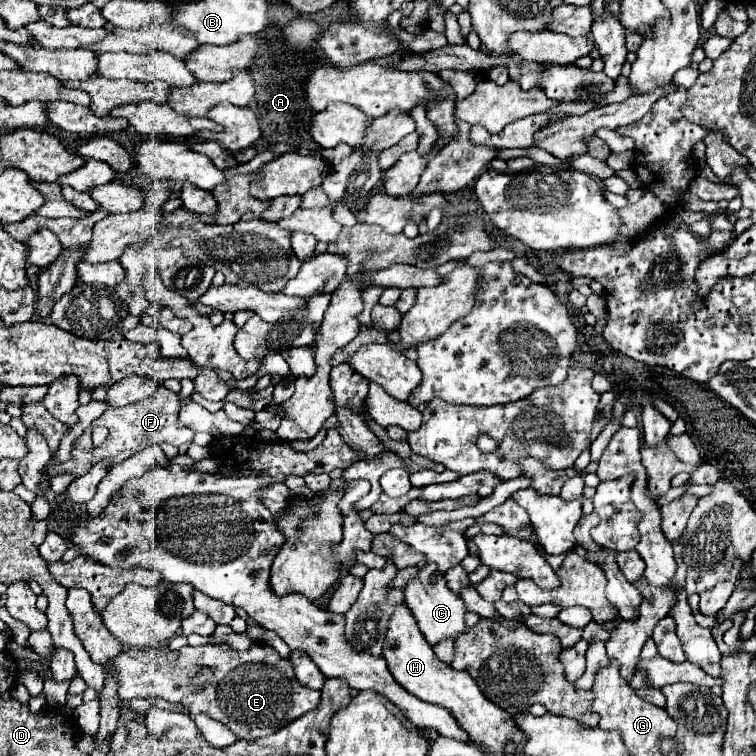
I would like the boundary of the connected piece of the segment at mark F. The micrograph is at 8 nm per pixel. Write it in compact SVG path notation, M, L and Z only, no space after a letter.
M158 384L156 392L148 398L140 400L140 402L134 402L134 404L128 404L128 406L122 406L122 408L108 408L94 422L94 426L108 426L108 430L110 430L108 438L100 446L94 446L92 444L92 426L86 428L82 438L78 438L76 444L74 444L72 460L66 462L66 464L56 464L48 472L52 476L58 476L62 472L74 472L77 477L80 477L100 460L108 460L108 464L114 466L114 464L130 458L134 452L138 452L138 450L142 450L150 444L168 442L168 444L174 444L174 446L182 446L184 442L194 438L194 432L186 424L180 424L178 412L180 412L178 396L174 392L170 392L168 388L164 388L164 384Z

